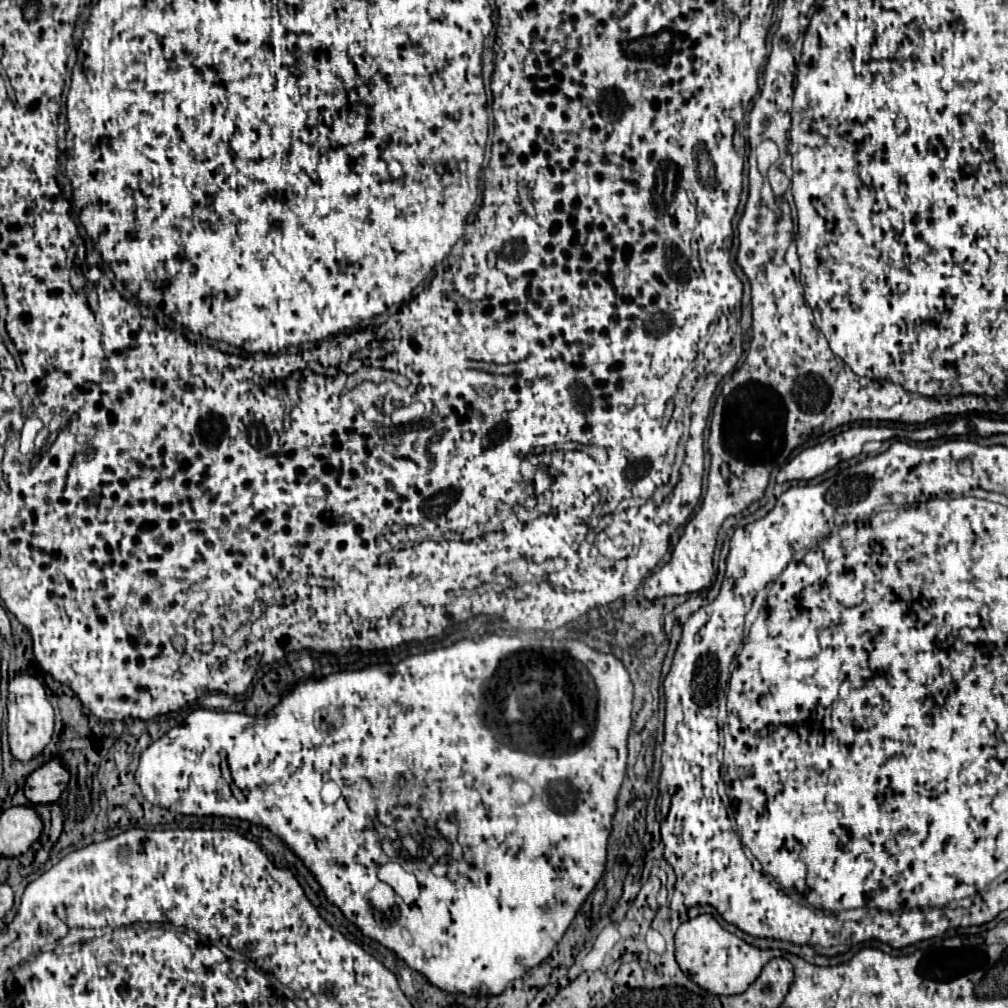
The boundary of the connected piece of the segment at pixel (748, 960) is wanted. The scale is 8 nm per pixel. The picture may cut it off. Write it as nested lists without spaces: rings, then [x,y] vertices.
[[[698,915],[696,919],[682,923],[676,931],[674,942],[675,958],[680,969],[696,985],[718,997],[744,993],[748,983],[754,983],[760,969],[766,965],[766,951],[760,951],[722,929],[712,915]]]

